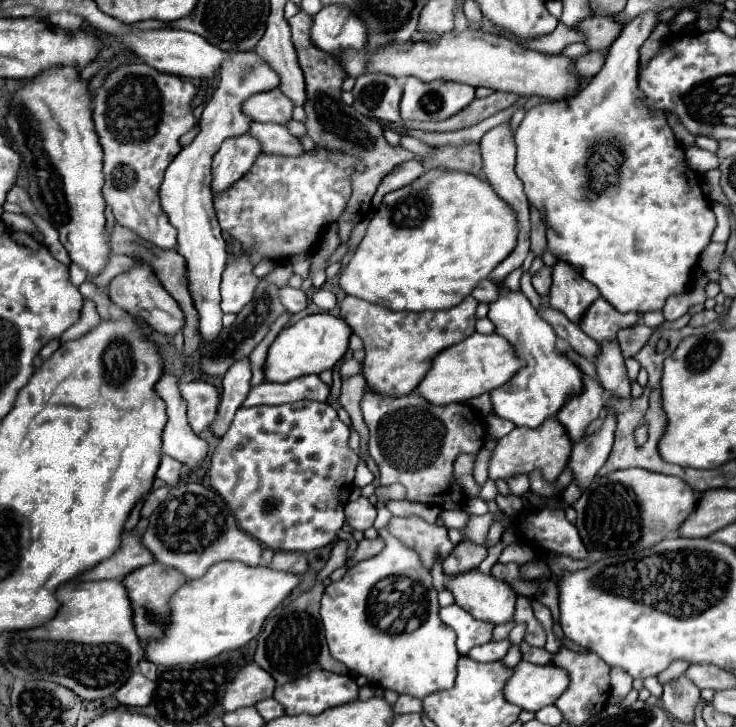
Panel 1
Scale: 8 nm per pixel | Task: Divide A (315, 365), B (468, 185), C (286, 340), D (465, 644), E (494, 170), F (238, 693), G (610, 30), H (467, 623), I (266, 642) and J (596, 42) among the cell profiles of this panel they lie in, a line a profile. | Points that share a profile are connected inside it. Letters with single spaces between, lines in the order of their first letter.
A C
B
D H
E
F
G J
I

